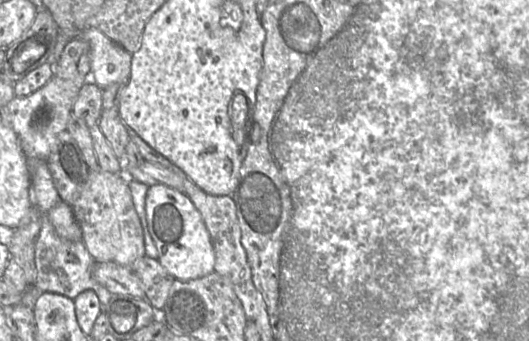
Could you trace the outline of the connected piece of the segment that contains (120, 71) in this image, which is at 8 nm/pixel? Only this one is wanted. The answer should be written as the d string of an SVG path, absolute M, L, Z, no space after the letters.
M94 27L86 28L79 37L90 46L91 71L88 81L101 88L128 82L133 54Z

